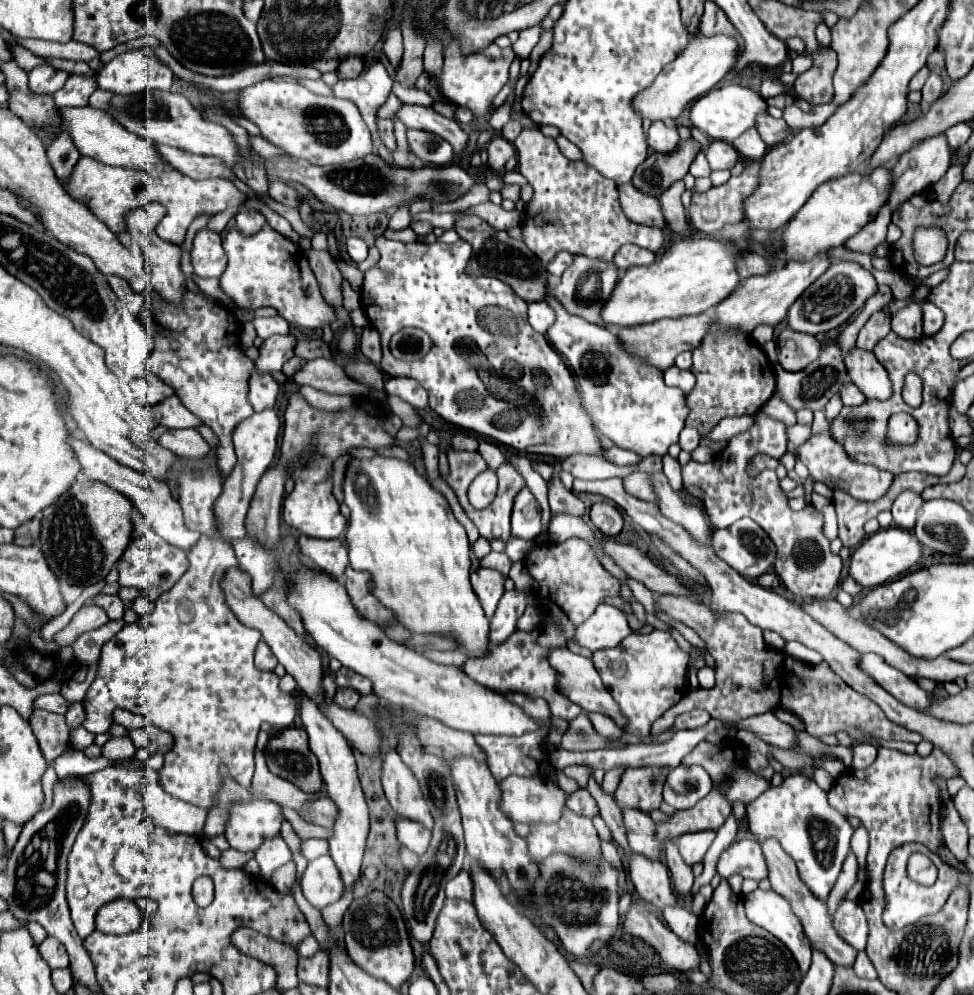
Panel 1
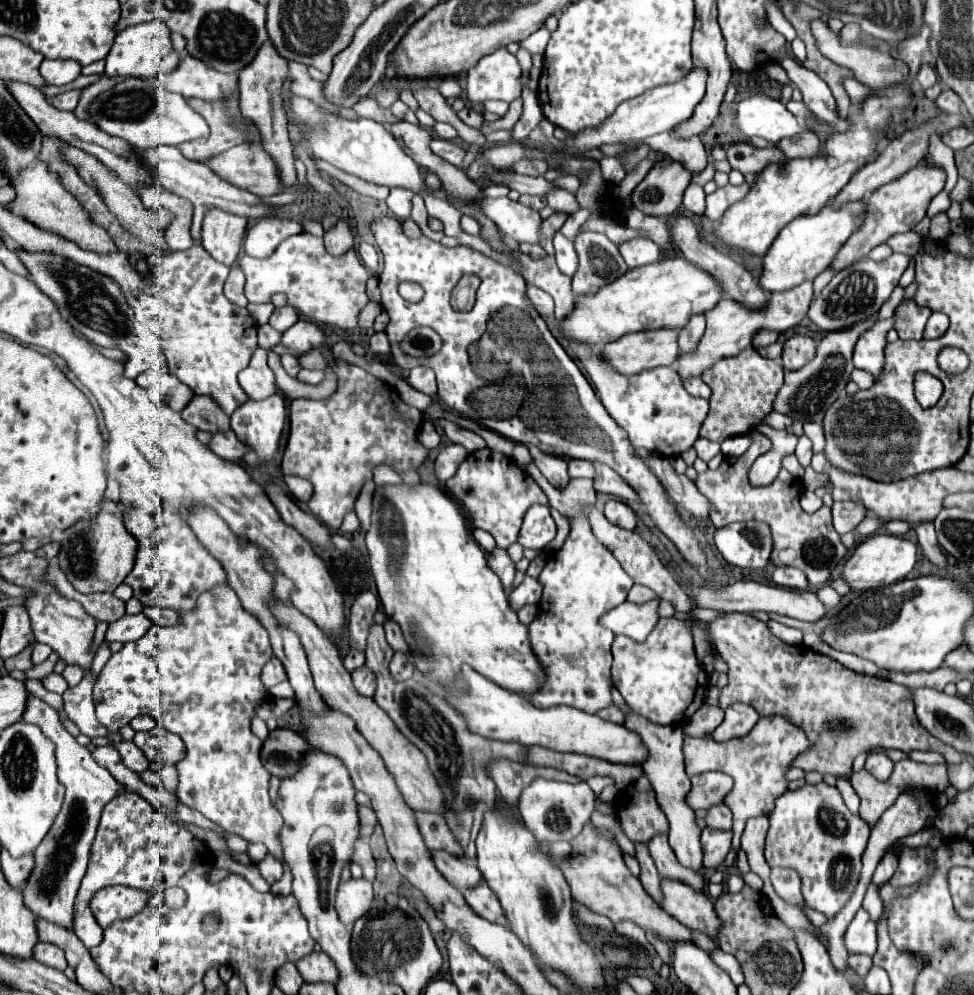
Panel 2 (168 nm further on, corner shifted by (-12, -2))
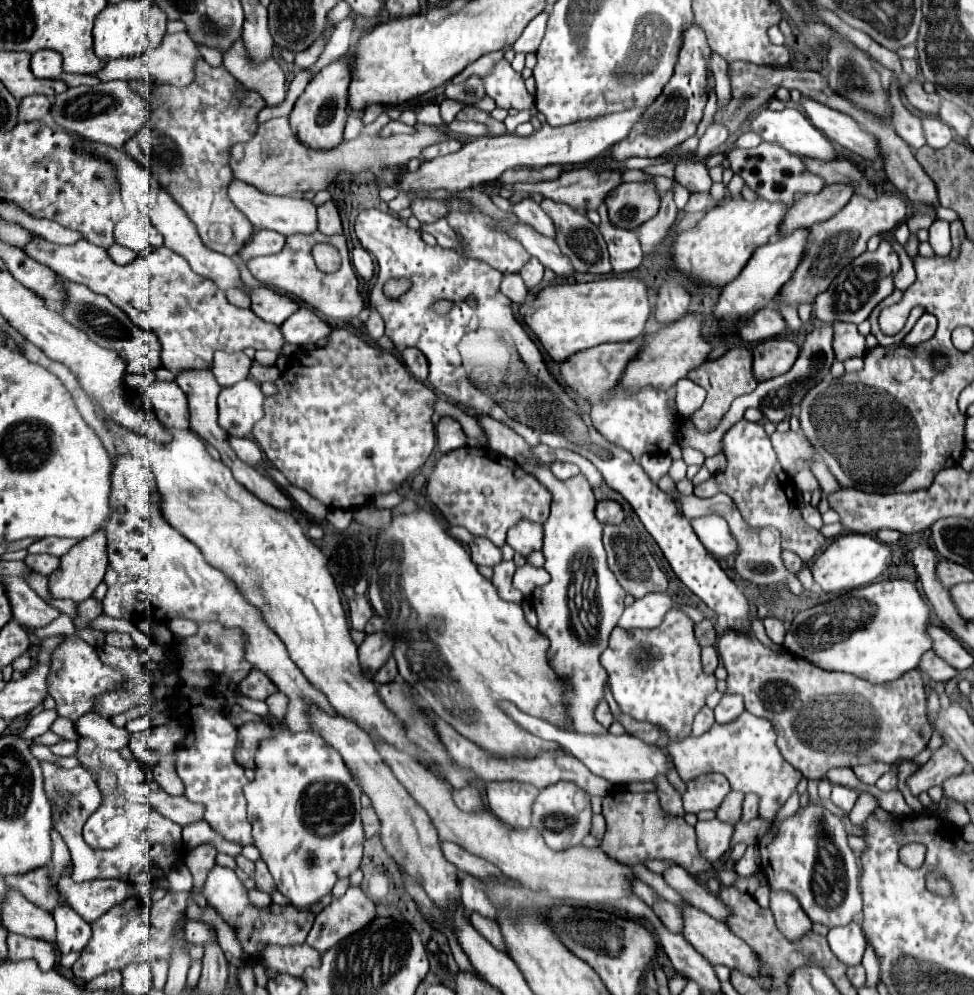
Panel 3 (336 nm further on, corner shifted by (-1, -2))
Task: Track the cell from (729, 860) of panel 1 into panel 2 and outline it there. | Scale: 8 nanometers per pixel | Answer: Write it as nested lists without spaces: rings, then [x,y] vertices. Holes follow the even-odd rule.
[[[774,867],[772,873],[770,873],[770,881],[772,881],[774,891],[786,903],[790,903],[790,905],[794,905],[798,909],[804,909],[806,907],[806,901],[804,901],[802,891],[800,891],[800,877],[796,875],[796,871]]]

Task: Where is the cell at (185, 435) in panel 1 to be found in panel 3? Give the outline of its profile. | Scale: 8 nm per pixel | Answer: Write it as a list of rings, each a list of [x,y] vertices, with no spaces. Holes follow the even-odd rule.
[[[227,437],[231,449],[235,451],[235,455],[245,461],[247,465],[257,465],[263,457],[259,445],[253,439],[239,439],[239,437]]]

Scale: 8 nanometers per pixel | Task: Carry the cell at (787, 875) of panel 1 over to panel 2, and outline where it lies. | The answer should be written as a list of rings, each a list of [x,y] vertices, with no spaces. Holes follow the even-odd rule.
[[[850,955],[848,965],[864,979],[868,975],[870,967],[872,967],[872,957],[868,957],[868,955]]]

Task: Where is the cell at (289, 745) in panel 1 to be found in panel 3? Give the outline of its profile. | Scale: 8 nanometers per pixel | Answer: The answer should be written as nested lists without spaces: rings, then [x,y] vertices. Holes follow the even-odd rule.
[[[259,721],[259,723],[245,723],[239,727],[239,743],[235,749],[235,759],[239,765],[245,769],[255,769],[255,753],[261,741],[271,739],[273,729],[269,723]]]

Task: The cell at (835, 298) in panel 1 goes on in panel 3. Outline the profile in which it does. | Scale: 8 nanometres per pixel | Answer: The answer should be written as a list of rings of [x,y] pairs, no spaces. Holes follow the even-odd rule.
[[[881,241],[879,249],[875,253],[865,251],[863,255],[859,255],[853,263],[849,263],[849,267],[845,267],[835,279],[833,283],[815,297],[813,303],[813,313],[815,317],[825,323],[825,325],[833,325],[839,321],[849,321],[849,323],[861,323],[865,319],[869,319],[871,311],[887,297],[893,293],[893,275],[899,269],[899,257],[897,253],[891,249],[889,241]]]

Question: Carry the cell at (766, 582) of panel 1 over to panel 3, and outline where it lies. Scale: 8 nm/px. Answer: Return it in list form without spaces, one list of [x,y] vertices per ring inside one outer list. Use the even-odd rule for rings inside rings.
[[[781,551],[781,559],[783,559],[783,563],[785,563],[785,567],[789,569],[789,571],[793,571],[793,573],[797,573],[799,569],[801,569],[801,559],[797,559],[797,555],[795,553],[791,553],[791,551]]]

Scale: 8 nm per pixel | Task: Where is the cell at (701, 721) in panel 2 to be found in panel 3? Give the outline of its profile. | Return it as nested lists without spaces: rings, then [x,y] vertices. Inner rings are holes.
[[[703,707],[703,709],[695,715],[695,721],[693,721],[693,727],[691,727],[691,735],[693,735],[693,737],[703,735],[705,731],[709,731],[709,727],[713,727],[713,723],[715,723],[715,719],[713,719],[713,709]]]

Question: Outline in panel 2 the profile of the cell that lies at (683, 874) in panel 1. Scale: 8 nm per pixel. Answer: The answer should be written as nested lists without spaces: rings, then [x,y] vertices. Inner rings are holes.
[[[630,713],[624,721],[624,725],[632,731],[636,731],[644,745],[648,747],[648,761],[644,763],[642,771],[650,779],[658,805],[668,817],[670,823],[670,847],[674,849],[680,865],[690,867],[690,869],[702,869],[702,849],[700,849],[700,827],[696,825],[696,815],[694,809],[686,803],[686,795],[690,793],[690,777],[684,771],[684,755],[682,755],[682,741],[684,741],[684,731],[680,725],[656,725],[636,713]]]

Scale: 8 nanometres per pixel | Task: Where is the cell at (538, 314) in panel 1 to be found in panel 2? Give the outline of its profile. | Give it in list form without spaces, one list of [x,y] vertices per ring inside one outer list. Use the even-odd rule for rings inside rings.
[[[528,285],[528,287],[526,287],[526,295],[528,295],[530,303],[534,305],[534,309],[536,309],[540,315],[552,315],[552,313],[554,313],[554,303],[552,303],[552,299],[548,297],[548,293],[540,291],[540,289],[534,287],[534,285]]]

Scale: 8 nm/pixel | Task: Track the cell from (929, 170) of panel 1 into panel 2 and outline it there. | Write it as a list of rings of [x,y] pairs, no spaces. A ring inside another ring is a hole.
[[[918,165],[918,167],[910,169],[908,173],[904,173],[900,179],[894,179],[892,183],[886,183],[880,189],[876,189],[870,197],[864,199],[866,211],[864,211],[862,225],[854,231],[854,235],[850,235],[848,243],[844,243],[844,247],[840,247],[830,269],[842,271],[844,267],[864,259],[874,247],[886,243],[892,235],[912,231],[926,217],[932,197],[936,197],[944,189],[944,183],[946,183],[944,169]]]

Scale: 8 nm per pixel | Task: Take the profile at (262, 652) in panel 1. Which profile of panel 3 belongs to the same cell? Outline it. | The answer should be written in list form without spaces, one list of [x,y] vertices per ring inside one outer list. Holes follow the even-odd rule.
[[[251,669],[251,673],[239,683],[239,689],[245,697],[259,699],[259,701],[265,701],[269,695],[277,691],[273,681],[269,681],[269,677],[265,677],[263,671],[257,671],[257,669]]]

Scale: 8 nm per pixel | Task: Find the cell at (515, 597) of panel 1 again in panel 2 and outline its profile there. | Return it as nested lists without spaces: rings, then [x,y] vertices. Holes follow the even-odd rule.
[[[524,577],[524,581],[510,593],[510,603],[518,611],[526,603],[538,603],[542,597],[542,583],[536,577]]]

